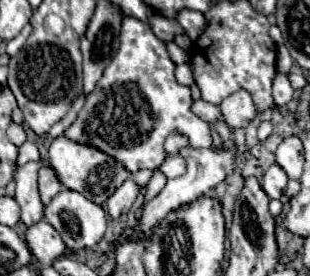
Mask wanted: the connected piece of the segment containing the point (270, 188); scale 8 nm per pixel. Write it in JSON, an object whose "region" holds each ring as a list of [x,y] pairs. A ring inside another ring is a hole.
{"region":[[[271,165],[261,179],[261,187],[271,199],[279,199],[285,191],[285,185],[287,185],[287,175],[279,165]]]}

